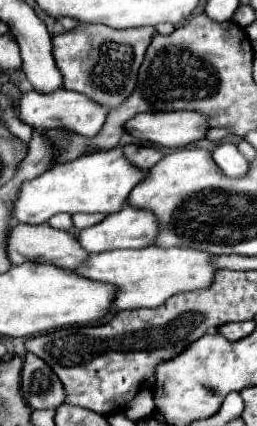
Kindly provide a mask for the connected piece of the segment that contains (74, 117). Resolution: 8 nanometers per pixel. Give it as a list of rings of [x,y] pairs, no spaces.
[[[35,90],[23,92],[19,100],[21,108],[21,120],[29,126],[35,126],[37,130],[47,130],[47,128],[67,128],[71,132],[77,132],[81,136],[93,138],[105,124],[105,116],[109,112],[107,106],[101,106],[93,102],[89,96],[71,92],[71,90],[55,90],[51,94],[39,94]]]

